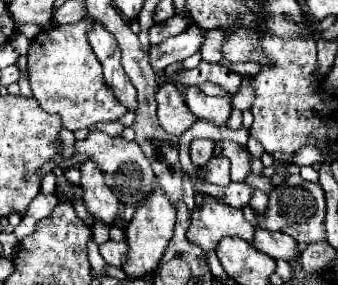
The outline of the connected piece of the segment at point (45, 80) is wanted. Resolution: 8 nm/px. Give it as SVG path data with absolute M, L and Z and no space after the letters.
M84 18L70 26L52 26L42 30L28 50L28 78L32 86L32 96L38 100L40 108L58 114L62 118L62 126L70 132L92 128L98 122L120 120L126 108L118 104L118 98L110 88L106 88L106 80L102 80L102 66L98 64L88 40L86 32L90 30L92 20Z

